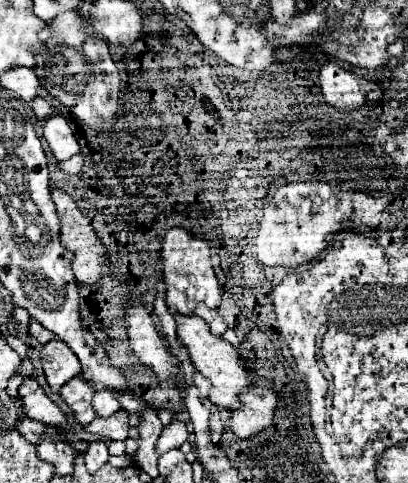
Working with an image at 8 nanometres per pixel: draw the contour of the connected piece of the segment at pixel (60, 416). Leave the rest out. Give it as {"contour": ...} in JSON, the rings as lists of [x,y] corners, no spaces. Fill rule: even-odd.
{"contour":[[[34,379],[24,381],[18,393],[24,399],[26,417],[48,423],[48,425],[58,425],[58,427],[66,423],[66,413],[60,411],[60,407],[44,393],[44,389]]]}

